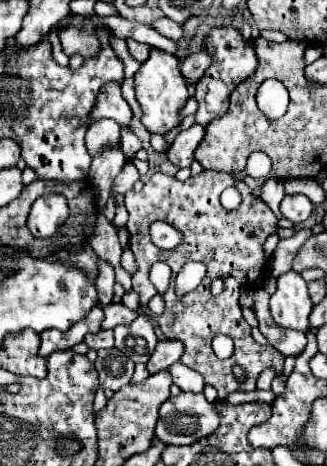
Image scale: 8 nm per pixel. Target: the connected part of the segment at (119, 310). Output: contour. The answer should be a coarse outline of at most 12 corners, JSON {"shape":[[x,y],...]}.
{"shape":[[121,303],[103,307],[101,329],[131,323],[137,313]]}

